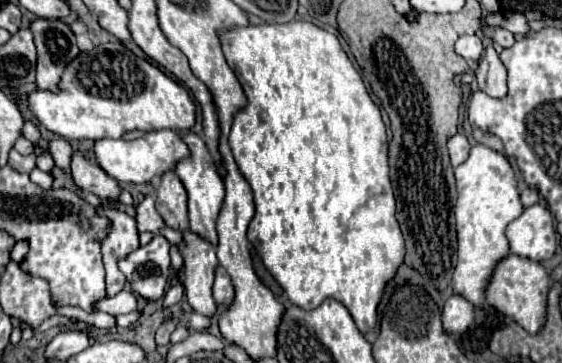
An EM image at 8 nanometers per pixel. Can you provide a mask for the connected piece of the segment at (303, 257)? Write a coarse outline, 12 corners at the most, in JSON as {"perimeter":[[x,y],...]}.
{"perimeter":[[312,22],[218,30],[248,240],[376,326],[404,260],[380,110]]}

